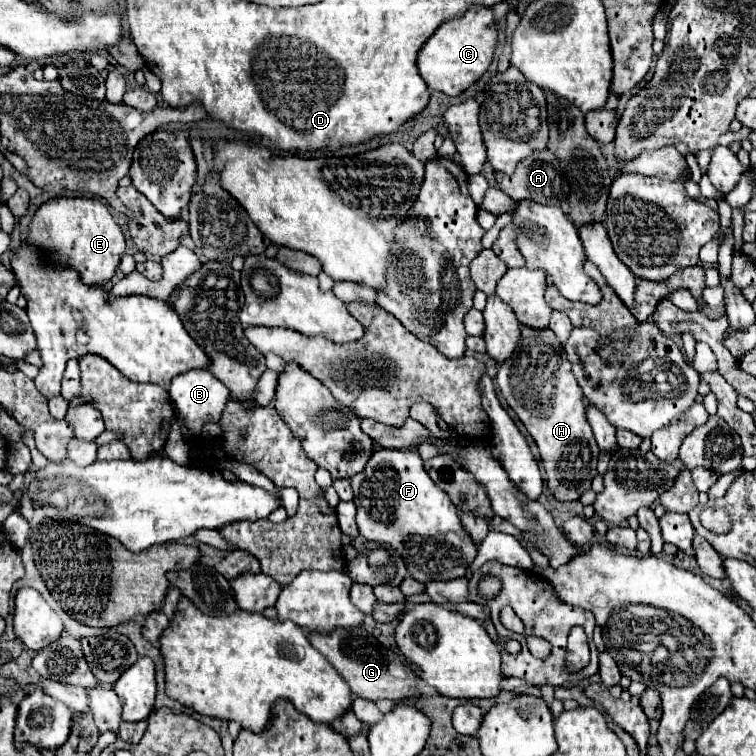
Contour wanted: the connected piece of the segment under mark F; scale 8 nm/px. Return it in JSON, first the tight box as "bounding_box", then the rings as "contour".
{"bounding_box":[350,449,478,583],"contour":[[[378,449],[372,453],[370,461],[366,463],[366,469],[362,473],[350,477],[350,485],[352,485],[352,493],[354,493],[352,501],[358,509],[356,521],[358,521],[360,535],[366,537],[368,541],[392,545],[402,555],[408,571],[412,573],[412,577],[416,581],[430,583],[430,581],[446,581],[446,579],[462,577],[464,569],[474,561],[478,547],[464,533],[464,527],[458,517],[458,509],[450,503],[446,493],[442,493],[442,489],[438,489],[438,485],[434,485],[434,481],[424,471],[418,451]]]}

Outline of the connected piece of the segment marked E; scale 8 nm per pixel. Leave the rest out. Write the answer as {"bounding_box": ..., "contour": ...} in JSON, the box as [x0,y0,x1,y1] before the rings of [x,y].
{"bounding_box":[26,197,126,287],"contour":[[[58,197],[46,201],[36,211],[26,241],[42,247],[48,263],[70,265],[80,273],[84,285],[98,287],[112,279],[126,247],[122,229],[110,215],[108,207],[98,199],[86,197]]]}

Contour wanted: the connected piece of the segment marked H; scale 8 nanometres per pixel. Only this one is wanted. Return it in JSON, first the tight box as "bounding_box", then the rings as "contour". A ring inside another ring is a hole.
{"bounding_box":[498,327,600,501],"contour":[[[522,327],[522,339],[520,339],[518,349],[514,351],[514,355],[508,361],[504,361],[498,367],[498,387],[500,387],[502,395],[506,397],[506,403],[514,409],[514,413],[520,417],[520,421],[524,423],[528,433],[534,437],[534,441],[540,449],[544,471],[546,471],[548,489],[552,491],[554,499],[578,501],[580,495],[590,489],[592,479],[598,473],[596,463],[598,463],[600,449],[598,449],[592,429],[586,421],[586,399],[582,395],[580,385],[576,383],[572,365],[562,349],[562,343],[554,337],[554,333],[550,329],[538,331],[538,329]]]}

